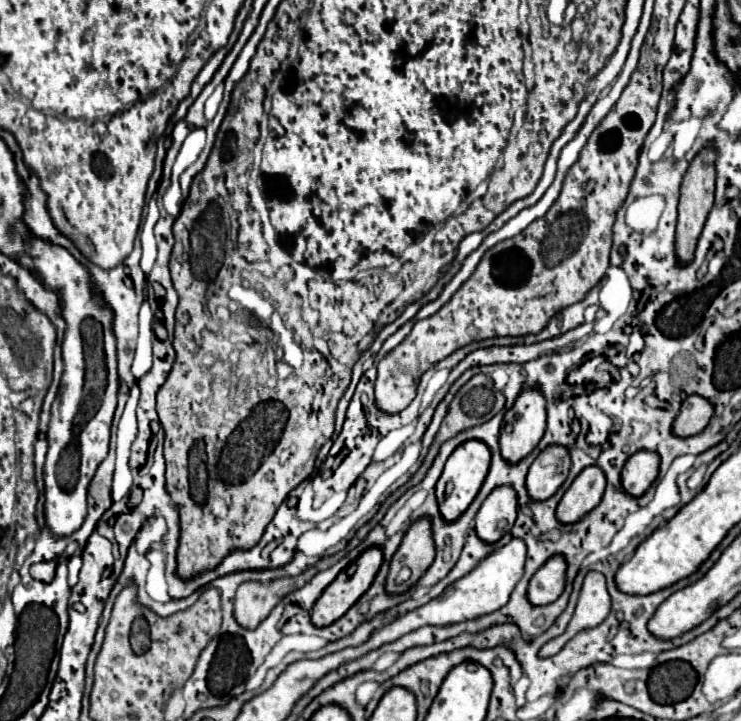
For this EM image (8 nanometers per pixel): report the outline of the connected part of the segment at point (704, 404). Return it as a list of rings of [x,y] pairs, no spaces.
[[[693,394],[683,402],[679,416],[673,422],[673,434],[679,438],[695,436],[707,428],[711,416],[713,416],[713,404]]]

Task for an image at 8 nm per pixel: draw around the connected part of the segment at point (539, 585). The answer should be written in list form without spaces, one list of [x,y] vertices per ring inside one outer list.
[[[553,556],[535,572],[527,588],[527,600],[533,606],[545,606],[555,602],[565,586],[565,560],[563,556]]]

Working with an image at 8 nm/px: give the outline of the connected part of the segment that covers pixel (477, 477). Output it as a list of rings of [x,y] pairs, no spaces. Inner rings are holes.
[[[469,440],[469,442],[461,444],[449,456],[449,460],[445,462],[443,474],[441,474],[441,478],[437,480],[437,486],[435,486],[435,494],[437,494],[437,504],[439,504],[439,510],[441,510],[441,516],[447,522],[455,522],[469,508],[469,504],[477,496],[477,492],[479,492],[479,488],[481,488],[481,484],[483,484],[483,480],[487,476],[489,462],[491,462],[491,452],[479,440]]]

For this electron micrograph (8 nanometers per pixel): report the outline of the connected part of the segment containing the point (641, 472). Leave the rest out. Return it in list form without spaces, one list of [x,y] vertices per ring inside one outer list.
[[[645,450],[637,452],[627,460],[621,472],[623,490],[629,496],[639,498],[655,482],[657,474],[659,474],[659,456],[655,456],[655,452],[645,452]]]

